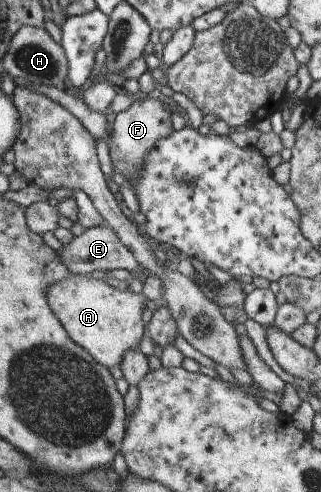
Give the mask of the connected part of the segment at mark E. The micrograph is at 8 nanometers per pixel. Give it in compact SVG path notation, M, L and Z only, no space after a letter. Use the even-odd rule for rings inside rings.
M106 225L94 226L74 236L70 243L63 246L64 251L56 252L67 270L72 274L86 274L92 271L108 271L111 269L126 269L136 271L143 269L128 251L128 248L116 237L116 234Z

